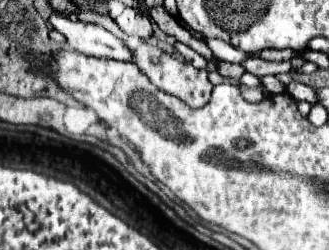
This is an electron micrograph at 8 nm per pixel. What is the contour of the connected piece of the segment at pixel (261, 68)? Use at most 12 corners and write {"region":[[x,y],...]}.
{"region":[[247,59],[246,72],[258,77],[287,73],[290,61]]}

